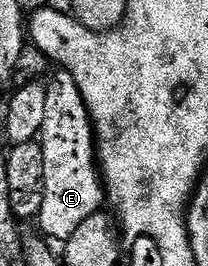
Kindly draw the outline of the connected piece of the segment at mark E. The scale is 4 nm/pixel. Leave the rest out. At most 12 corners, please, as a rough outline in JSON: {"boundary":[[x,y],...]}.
{"boundary":[[46,135],[38,220],[63,243],[101,210],[106,191],[88,143]]}

